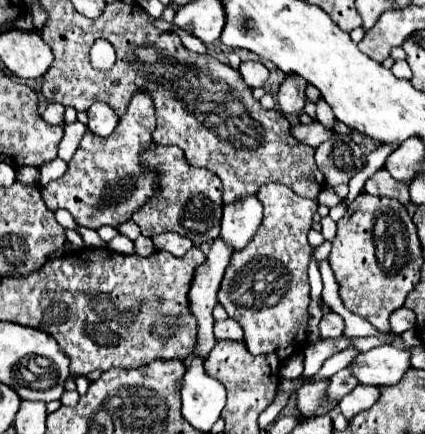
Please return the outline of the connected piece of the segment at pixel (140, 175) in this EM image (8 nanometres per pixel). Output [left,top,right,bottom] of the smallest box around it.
[41,89,159,229]

